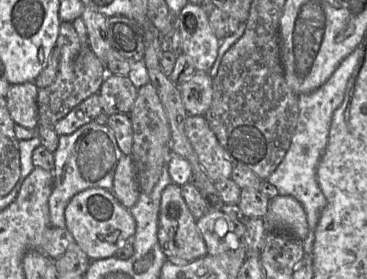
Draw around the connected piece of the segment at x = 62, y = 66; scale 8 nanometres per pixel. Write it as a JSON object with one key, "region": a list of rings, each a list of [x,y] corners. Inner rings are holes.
{"region":[[[61,21],[55,46],[60,52],[59,68],[51,85],[38,89],[37,106],[39,124],[48,127],[64,118],[75,106],[91,95],[98,93],[107,75],[105,65],[92,51],[91,47],[81,50],[81,40],[72,22]],[[79,54],[78,59],[76,56]]]}

